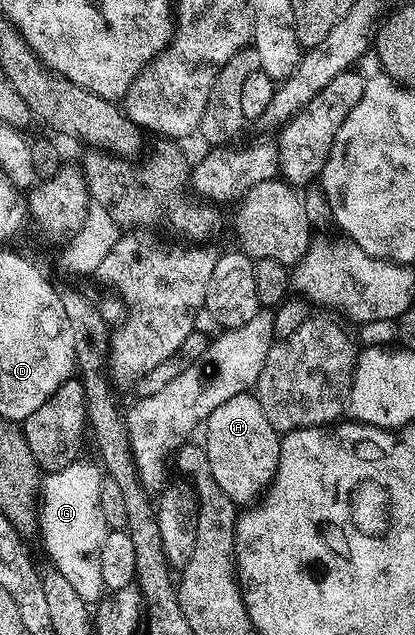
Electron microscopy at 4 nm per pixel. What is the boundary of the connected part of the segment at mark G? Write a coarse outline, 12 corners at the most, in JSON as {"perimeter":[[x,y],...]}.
{"perimeter":[[76,461],[39,485],[52,568],[86,603],[105,593],[104,472]]}

